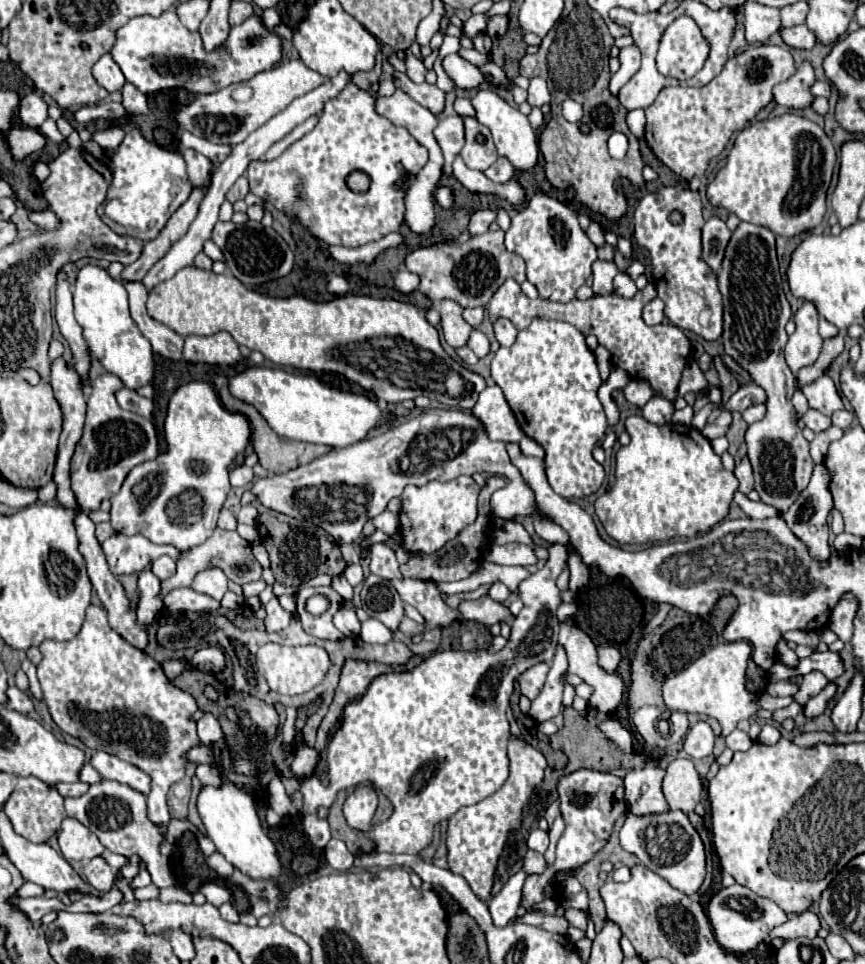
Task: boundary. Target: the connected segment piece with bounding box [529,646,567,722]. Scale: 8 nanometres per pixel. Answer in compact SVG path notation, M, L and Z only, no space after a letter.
M559 646L555 652L555 658L551 662L551 670L545 680L545 686L543 686L541 694L531 702L529 716L535 718L537 722L551 720L563 710L561 700L563 700L563 688L565 688L565 684L563 684L565 672L567 672L567 654Z

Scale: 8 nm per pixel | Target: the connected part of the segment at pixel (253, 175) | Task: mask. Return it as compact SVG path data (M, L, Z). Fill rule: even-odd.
M349 83L345 90L325 104L319 124L309 134L293 142L279 158L271 162L253 160L247 168L247 178L249 190L255 196L273 204L289 220L297 218L299 224L303 224L317 240L323 240L325 244L355 248L373 240L381 240L383 236L399 230L405 214L405 182L407 178L413 178L425 164L427 150L421 144L417 144L417 140L413 140L413 136L409 136L405 128L397 128L389 124L389 120L379 116L375 112L375 98L369 92ZM355 170L365 172L371 180L369 190L363 194L351 192L347 188L345 180Z

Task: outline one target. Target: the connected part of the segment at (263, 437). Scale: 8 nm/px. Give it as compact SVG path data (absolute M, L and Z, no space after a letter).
M211 376L211 382L213 382L215 390L221 394L221 402L223 402L223 406L225 406L227 410L231 410L231 412L241 412L241 414L245 414L245 416L249 418L251 428L253 428L253 448L255 448L255 452L259 454L259 464L261 464L263 468L267 468L269 472L285 474L285 472L289 472L289 470L293 470L293 468L297 468L297 466L301 466L301 464L313 462L315 458L319 458L319 456L323 456L323 454L327 454L327 452L331 450L331 448L327 448L327 446L317 446L317 444L307 444L307 442L297 442L297 440L289 440L289 438L277 436L277 434L269 428L269 424L265 424L265 418L257 412L257 408L253 408L251 404L245 404L243 400L237 400L235 396L231 396L231 392L229 392L229 378L227 378L227 376Z

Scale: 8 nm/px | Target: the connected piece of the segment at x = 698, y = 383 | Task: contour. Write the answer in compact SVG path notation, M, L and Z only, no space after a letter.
M689 362L689 366L683 370L683 376L678 386L678 396L675 401L675 410L683 409L687 403L684 399L687 392L701 392L707 388L707 378L705 374L699 370L697 362Z

